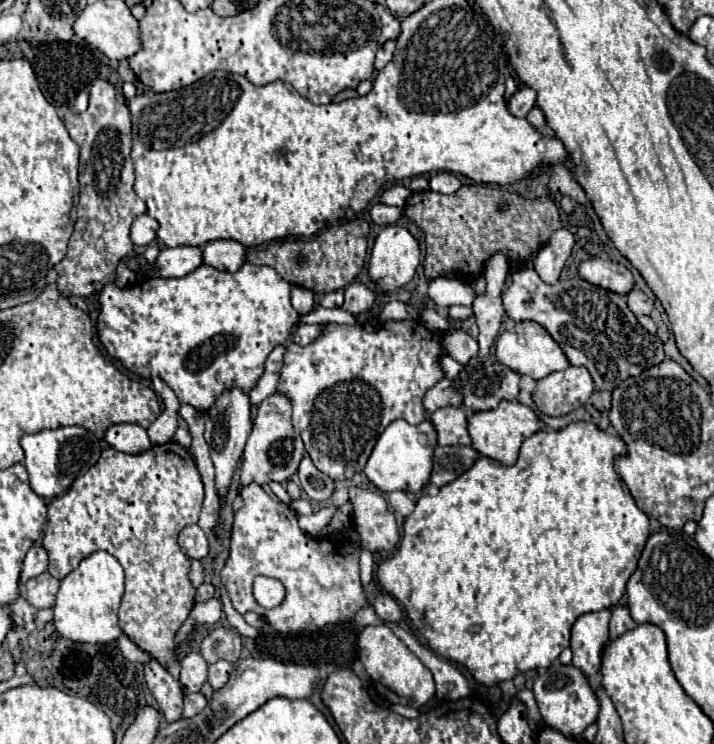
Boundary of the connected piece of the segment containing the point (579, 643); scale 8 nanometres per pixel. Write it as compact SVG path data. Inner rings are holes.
M609 610L589 612L577 618L571 630L573 666L585 676L595 676L601 668L603 650L609 642Z

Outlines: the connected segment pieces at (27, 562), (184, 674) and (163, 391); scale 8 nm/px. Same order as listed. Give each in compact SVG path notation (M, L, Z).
M31 546L25 560L23 560L23 570L21 570L21 582L19 582L19 590L21 596L25 596L25 582L43 574L47 570L47 552L41 546Z
M189 652L185 658L181 658L181 684L183 692L199 692L201 686L207 680L207 662L201 658L199 652Z
M153 378L153 390L157 392L157 396L163 400L163 412L161 416L147 428L149 440L153 444L163 444L173 440L175 430L177 430L177 410L179 410L179 400L175 396L175 392L161 380L161 378Z

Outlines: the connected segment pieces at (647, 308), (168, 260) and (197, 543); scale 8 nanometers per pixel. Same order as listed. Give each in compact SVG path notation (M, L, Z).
M633 288L629 294L627 294L627 306L629 310L633 310L635 316L641 316L641 314L651 314L653 312L653 298L645 296L643 292L639 292L637 288Z
M177 246L161 250L153 264L153 276L181 278L203 264L203 250L197 246Z
M187 526L179 534L179 546L189 558L205 558L209 554L209 540L207 534L197 526Z

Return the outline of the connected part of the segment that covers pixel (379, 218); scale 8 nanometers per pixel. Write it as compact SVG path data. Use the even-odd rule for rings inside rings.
M375 204L371 210L371 220L377 226L389 226L393 222L397 222L399 218L403 218L403 210L401 208L393 208L393 206L385 206L385 204Z

